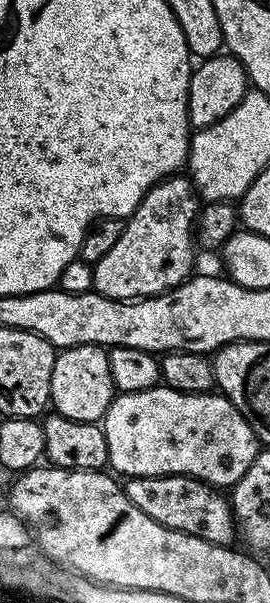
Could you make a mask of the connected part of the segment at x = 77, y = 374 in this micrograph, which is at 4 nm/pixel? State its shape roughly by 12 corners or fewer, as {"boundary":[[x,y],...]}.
{"boundary":[[109,349],[57,351],[55,415],[103,421],[117,395]]}

